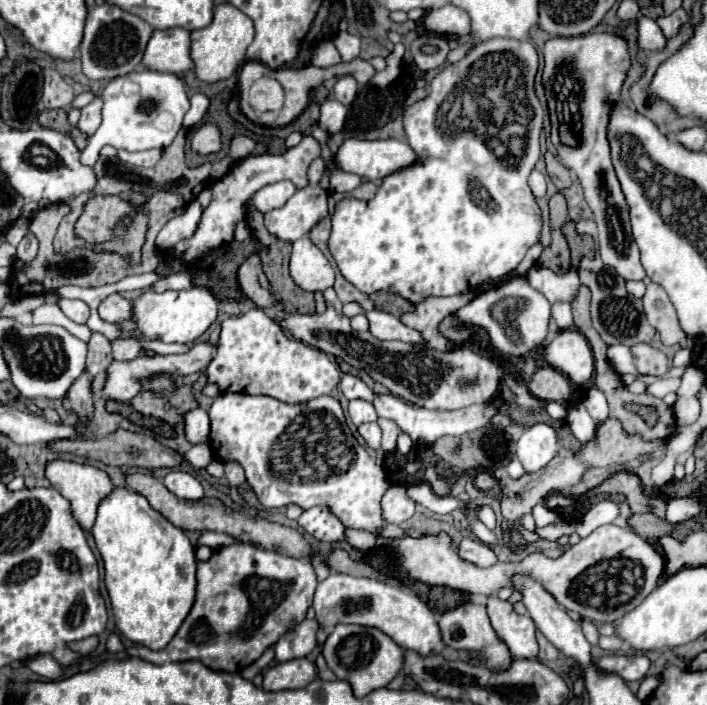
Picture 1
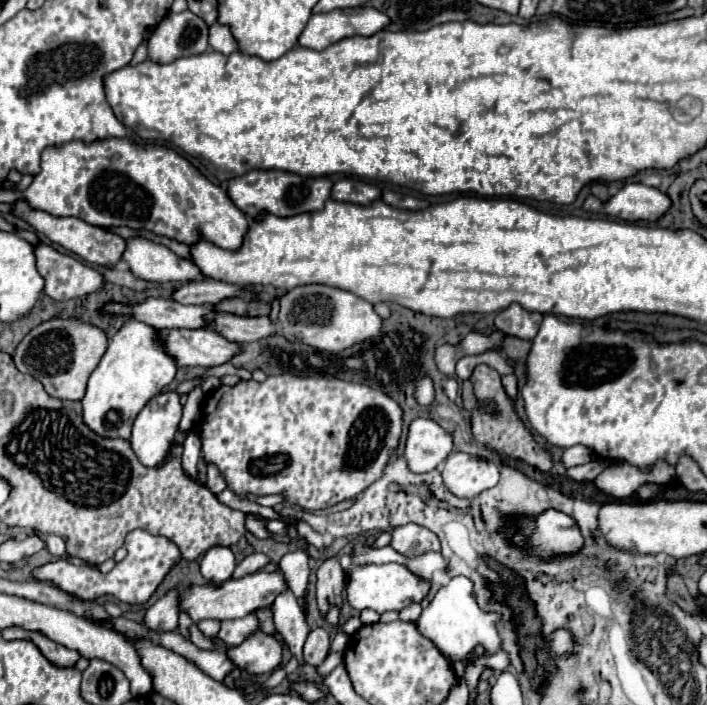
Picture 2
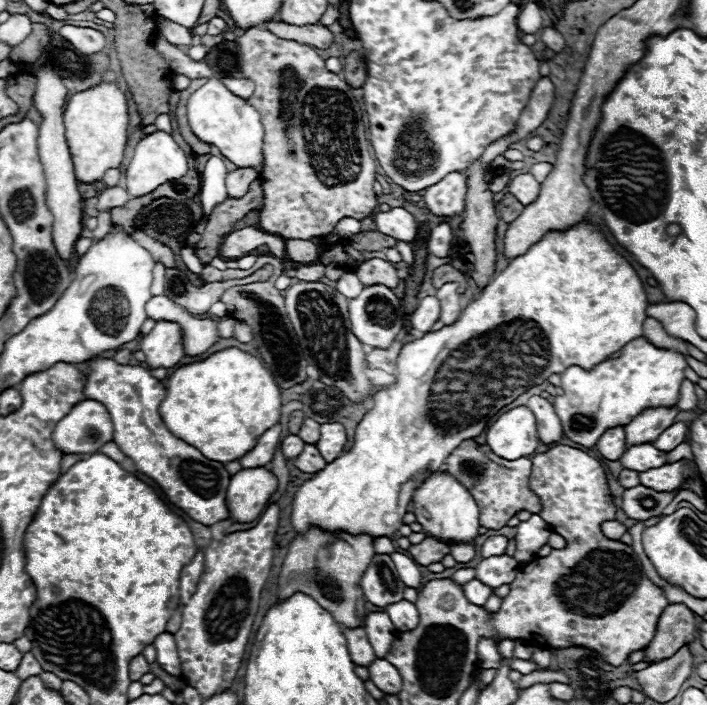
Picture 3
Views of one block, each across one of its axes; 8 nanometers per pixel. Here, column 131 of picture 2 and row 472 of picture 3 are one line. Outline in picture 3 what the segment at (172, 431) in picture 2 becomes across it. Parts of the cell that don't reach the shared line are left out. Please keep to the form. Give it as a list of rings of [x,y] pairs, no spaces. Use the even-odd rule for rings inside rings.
[[[436,472],[432,474],[416,492],[414,492],[414,514],[418,518],[418,522],[422,524],[426,534],[432,534],[432,538],[440,540],[440,542],[448,542],[452,544],[468,544],[474,542],[480,534],[480,518],[478,518],[478,506],[472,498],[472,494],[458,482],[454,480],[450,474],[446,472]]]

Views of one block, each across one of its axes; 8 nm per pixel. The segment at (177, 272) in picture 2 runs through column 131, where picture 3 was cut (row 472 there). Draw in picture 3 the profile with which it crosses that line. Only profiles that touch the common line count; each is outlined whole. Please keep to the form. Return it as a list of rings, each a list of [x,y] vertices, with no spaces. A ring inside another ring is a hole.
[[[262,466],[246,468],[232,476],[226,490],[226,506],[230,520],[234,522],[252,522],[256,520],[270,494],[276,490],[278,482],[272,472],[266,472]]]

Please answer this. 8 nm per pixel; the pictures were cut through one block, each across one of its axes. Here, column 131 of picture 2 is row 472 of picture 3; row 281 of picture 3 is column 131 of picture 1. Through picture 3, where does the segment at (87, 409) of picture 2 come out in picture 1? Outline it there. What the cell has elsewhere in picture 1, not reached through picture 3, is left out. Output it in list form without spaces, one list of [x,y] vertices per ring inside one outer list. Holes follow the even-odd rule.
[[[128,488],[114,492],[98,506],[92,536],[106,568],[106,588],[118,630],[132,642],[162,650],[178,632],[196,600],[196,554],[184,530],[170,524],[148,500]]]

